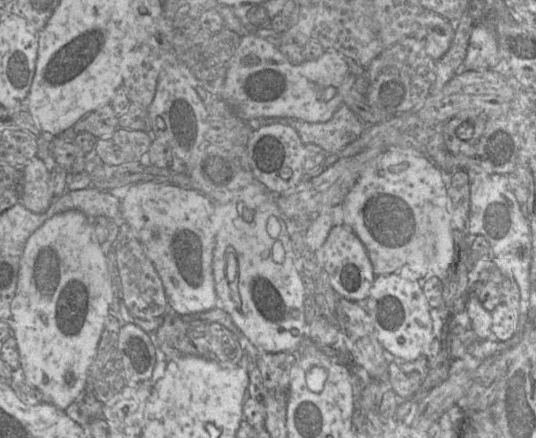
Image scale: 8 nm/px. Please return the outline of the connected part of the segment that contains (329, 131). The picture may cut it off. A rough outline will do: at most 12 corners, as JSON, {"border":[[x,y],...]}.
{"border":[[344,103],[327,122],[270,118],[293,127],[305,144],[334,154],[366,124]]}

